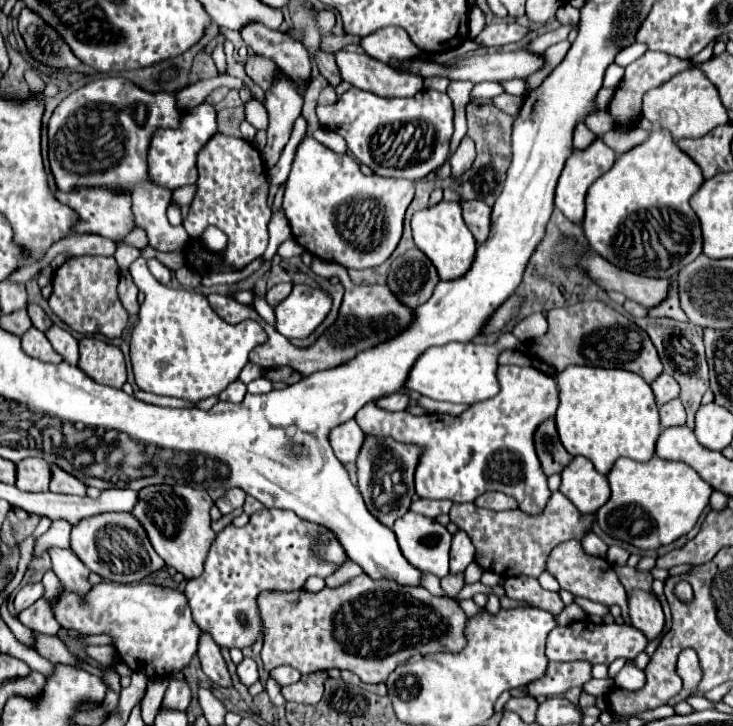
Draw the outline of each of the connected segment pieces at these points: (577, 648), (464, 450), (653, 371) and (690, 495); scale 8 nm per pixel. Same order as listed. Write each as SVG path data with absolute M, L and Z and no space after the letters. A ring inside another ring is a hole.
M576 620L568 626L552 630L546 642L546 657L550 662L586 660L590 664L612 664L616 658L632 660L646 648L646 638L640 630L626 624L594 624L592 620Z
M498 366L496 378L500 384L500 392L490 400L472 404L460 416L450 416L450 414L412 416L406 410L386 412L370 402L368 406L358 410L356 422L364 432L376 434L380 438L392 436L394 440L406 444L420 444L426 448L416 468L416 494L420 498L436 498L436 500L448 498L452 502L474 502L474 498L478 498L484 492L500 490L516 498L518 508L522 512L538 514L546 506L552 492L548 490L546 474L542 472L542 466L534 450L534 432L536 426L540 426L540 422L554 418L558 408L558 386L552 376L546 376L544 372L530 366Z
M588 300L576 306L556 308L548 312L548 332L542 338L532 340L530 354L536 354L544 362L552 364L558 372L566 366L596 366L596 368L624 368L640 374L648 384L662 374L660 356L648 338L632 320L618 314L604 302Z
M658 456L648 462L618 458L608 472L608 482L612 496L596 512L596 520L608 536L640 550L658 550L690 532L702 510L708 506L712 494L712 486L708 486L696 470L684 462L668 462Z

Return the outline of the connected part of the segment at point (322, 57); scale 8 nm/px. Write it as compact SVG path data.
M318 50L316 60L318 60L320 74L328 80L328 84L330 86L338 86L342 82L342 78L340 78L340 68L336 66L336 58L332 54L326 54L326 52Z

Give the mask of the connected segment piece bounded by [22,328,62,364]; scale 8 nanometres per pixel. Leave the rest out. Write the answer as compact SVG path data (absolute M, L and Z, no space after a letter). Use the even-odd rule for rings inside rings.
M30 328L24 336L22 336L22 350L34 358L40 358L44 362L52 362L52 364L60 364L62 358L56 354L56 350L52 348L52 344L48 342L48 338L44 336L44 332Z

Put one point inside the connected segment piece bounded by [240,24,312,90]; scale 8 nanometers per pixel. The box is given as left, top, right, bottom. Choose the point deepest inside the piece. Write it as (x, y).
(292, 57)

